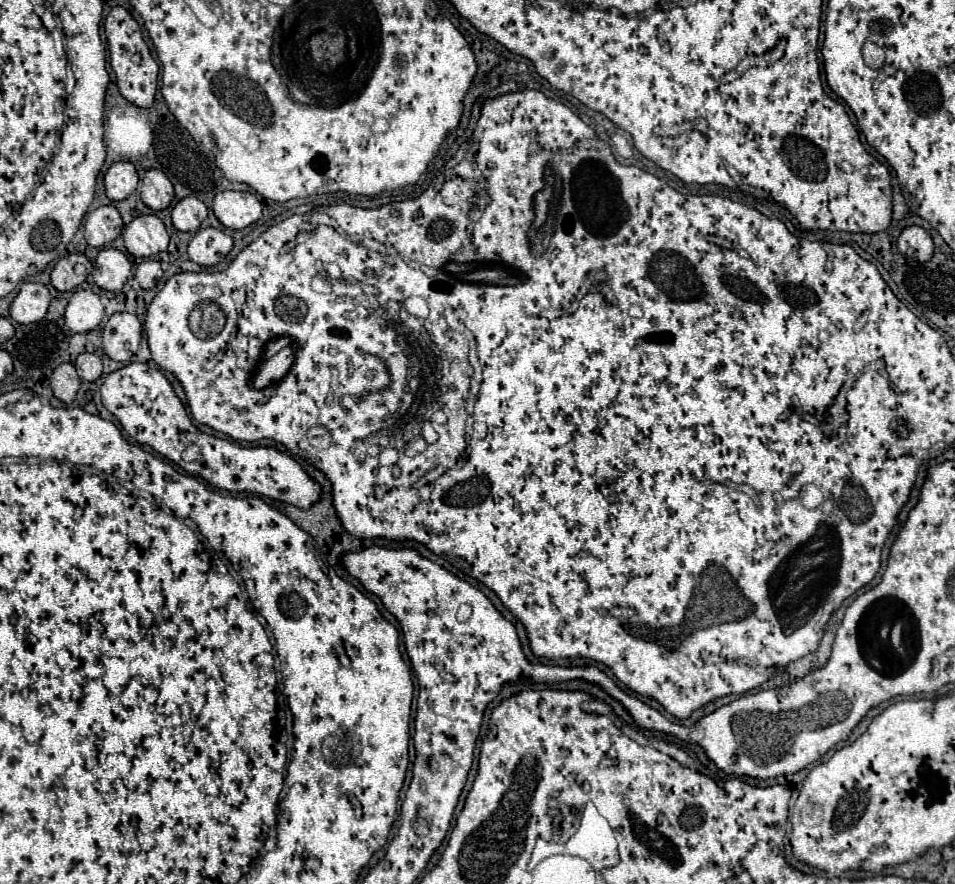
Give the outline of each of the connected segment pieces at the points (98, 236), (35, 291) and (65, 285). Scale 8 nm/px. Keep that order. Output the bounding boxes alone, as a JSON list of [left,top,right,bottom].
[[84,205,124,247],[10,283,50,325],[50,253,92,291]]

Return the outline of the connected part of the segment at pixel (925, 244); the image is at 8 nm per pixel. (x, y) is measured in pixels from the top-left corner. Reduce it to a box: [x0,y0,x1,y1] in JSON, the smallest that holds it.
[898,225,934,261]

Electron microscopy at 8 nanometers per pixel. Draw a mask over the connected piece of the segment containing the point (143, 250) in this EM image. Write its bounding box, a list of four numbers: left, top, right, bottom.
[124,215,168,259]

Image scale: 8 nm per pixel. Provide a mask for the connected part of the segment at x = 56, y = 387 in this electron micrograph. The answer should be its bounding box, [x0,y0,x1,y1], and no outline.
[50,363,80,403]

